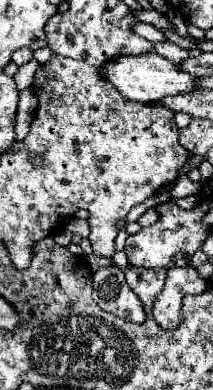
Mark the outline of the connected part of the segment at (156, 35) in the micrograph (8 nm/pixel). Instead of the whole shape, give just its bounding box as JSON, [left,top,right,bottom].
[134,23,166,43]

